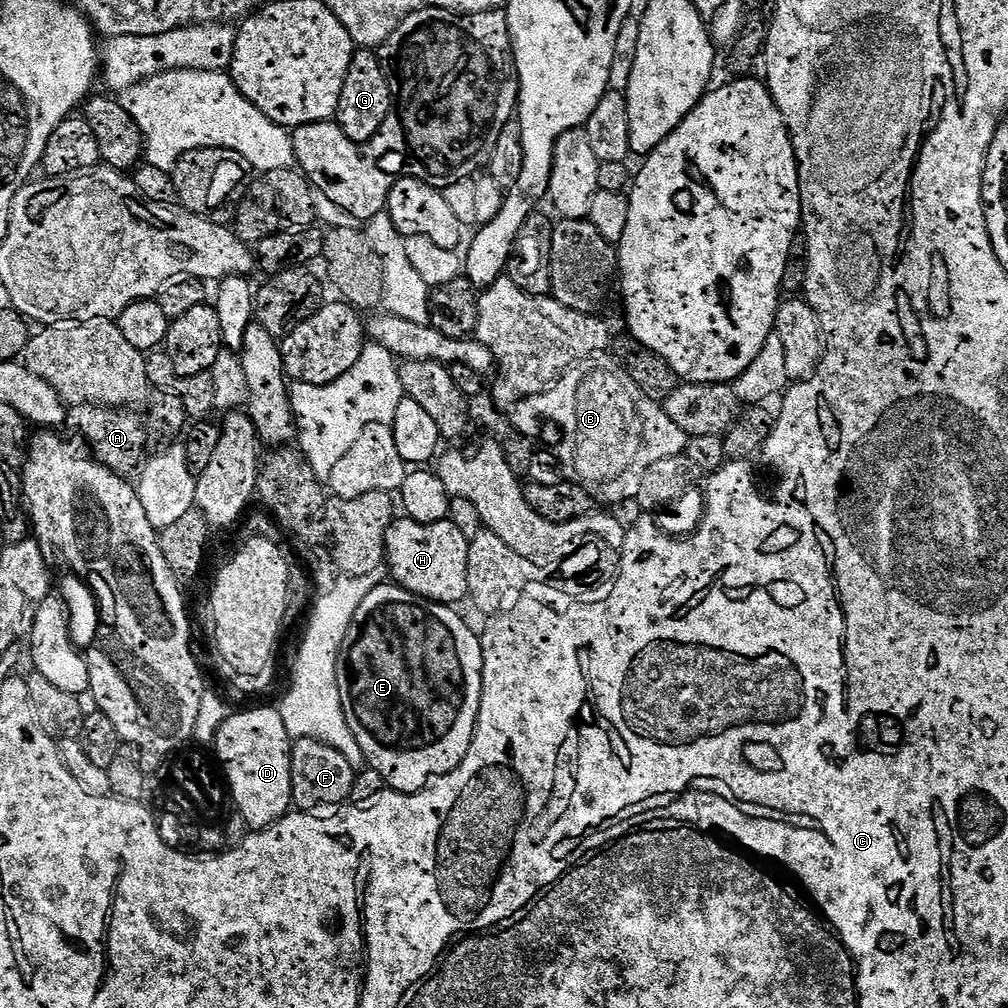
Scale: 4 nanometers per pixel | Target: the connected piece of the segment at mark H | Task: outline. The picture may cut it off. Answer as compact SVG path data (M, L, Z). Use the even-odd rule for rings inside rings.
M407 518L392 520L388 525L388 531L384 533L383 551L388 552L386 556L386 568L391 579L399 584L401 588L408 592L413 592L415 596L422 597L423 600L433 600L435 604L447 604L449 606L459 605L459 600L468 596L467 586L467 552L469 537L458 530L451 520L439 520L435 524L423 524L414 522Z

